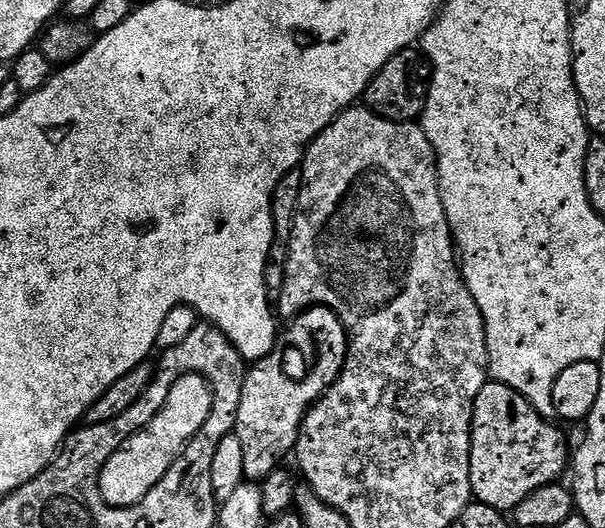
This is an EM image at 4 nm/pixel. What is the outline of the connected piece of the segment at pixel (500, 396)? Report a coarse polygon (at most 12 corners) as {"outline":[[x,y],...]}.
{"outline":[[511,387],[473,404],[471,487],[512,511],[571,461],[565,437]]}

